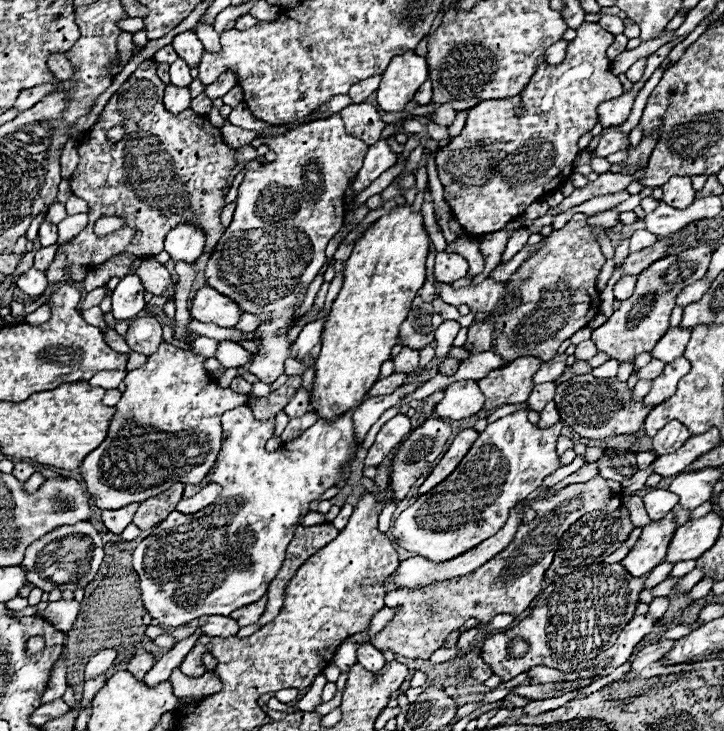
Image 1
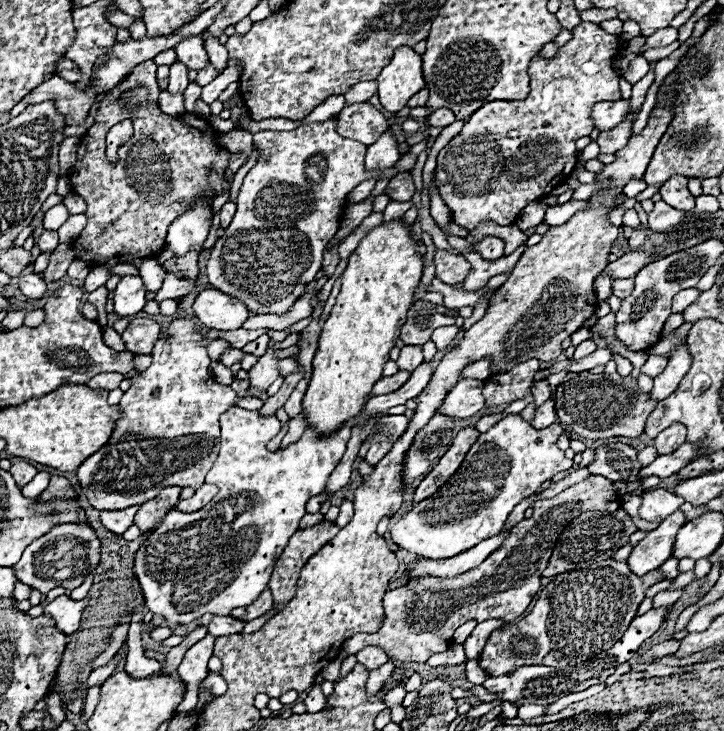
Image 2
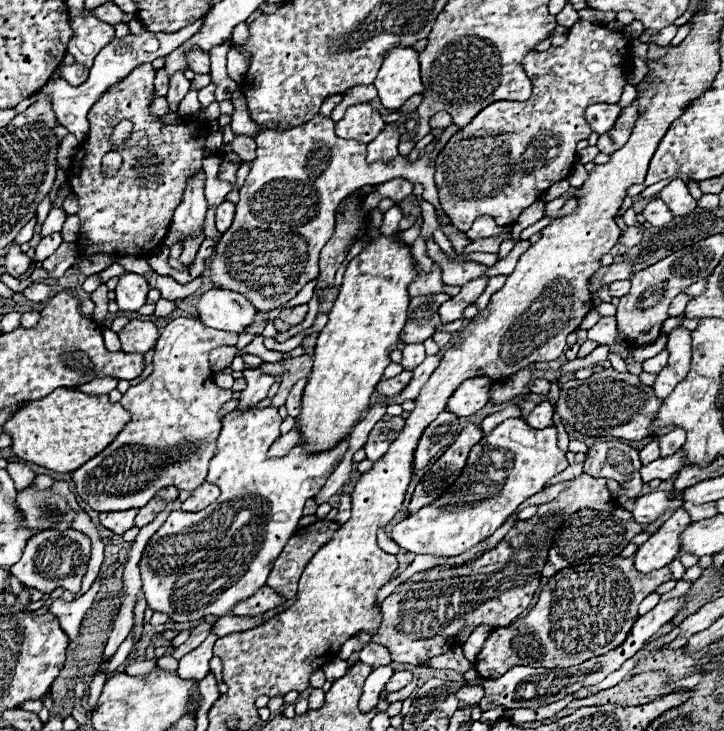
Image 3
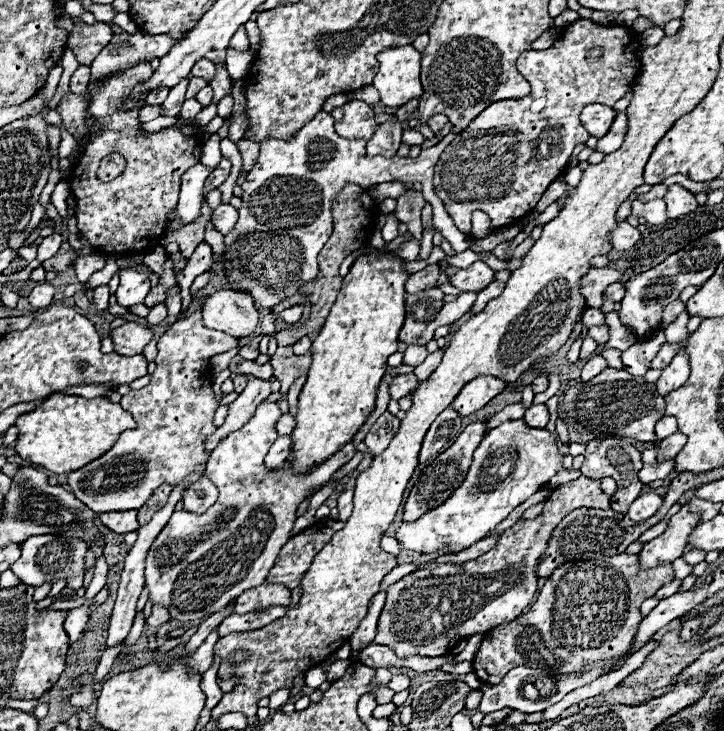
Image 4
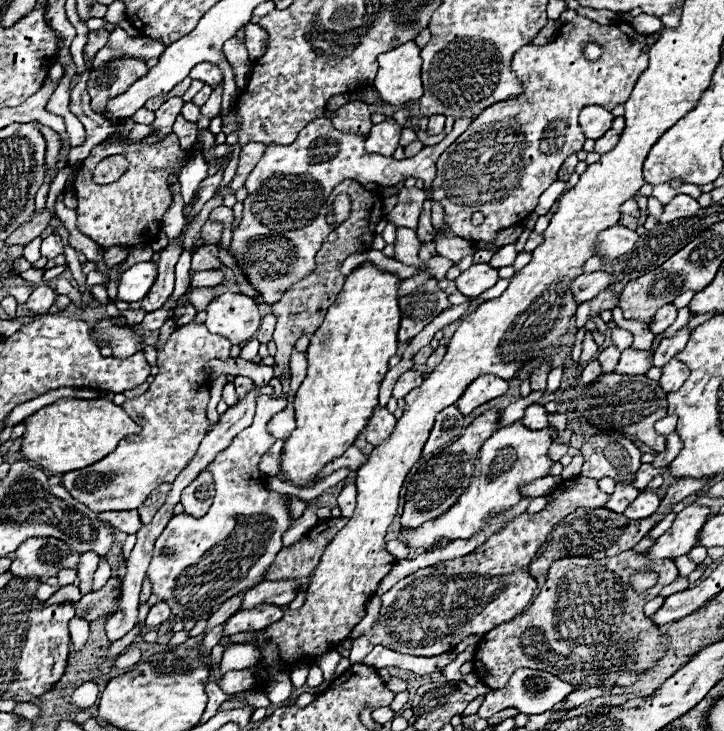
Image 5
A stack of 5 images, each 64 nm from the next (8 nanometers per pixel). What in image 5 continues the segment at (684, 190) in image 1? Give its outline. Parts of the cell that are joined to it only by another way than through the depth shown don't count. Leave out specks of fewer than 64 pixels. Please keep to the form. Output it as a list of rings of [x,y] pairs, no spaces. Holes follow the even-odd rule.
[[[678,194],[670,204],[664,206],[664,212],[660,216],[660,224],[672,222],[672,220],[678,220],[678,218],[694,216],[698,210],[700,210],[700,204],[694,198],[686,196],[686,194]]]

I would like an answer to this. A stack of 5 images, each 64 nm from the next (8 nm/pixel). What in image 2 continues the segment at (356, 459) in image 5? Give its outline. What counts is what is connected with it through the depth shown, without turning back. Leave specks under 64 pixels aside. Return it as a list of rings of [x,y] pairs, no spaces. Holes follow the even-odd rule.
[[[232,406],[220,416],[220,426],[220,454],[206,474],[208,480],[216,480],[220,488],[218,496],[198,512],[170,510],[136,552],[134,574],[140,580],[146,608],[152,614],[164,616],[172,626],[188,624],[204,614],[228,616],[234,608],[248,606],[260,596],[272,576],[274,560],[278,560],[282,548],[286,548],[290,536],[298,530],[300,518],[306,514],[306,502],[324,492],[326,480],[342,460],[350,440],[350,424],[328,438],[318,438],[314,430],[308,430],[308,436],[294,442],[294,446],[272,454],[266,446],[281,430],[280,420],[274,414],[262,416],[256,410]]]

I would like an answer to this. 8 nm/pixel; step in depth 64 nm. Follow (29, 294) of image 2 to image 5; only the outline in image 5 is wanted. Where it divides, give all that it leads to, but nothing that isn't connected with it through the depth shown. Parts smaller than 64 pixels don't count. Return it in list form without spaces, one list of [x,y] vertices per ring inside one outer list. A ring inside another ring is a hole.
[[[38,286],[38,288],[30,294],[30,298],[28,298],[28,302],[26,302],[26,308],[30,310],[32,316],[46,314],[48,308],[54,304],[54,300],[56,300],[56,292],[54,292],[50,286]]]

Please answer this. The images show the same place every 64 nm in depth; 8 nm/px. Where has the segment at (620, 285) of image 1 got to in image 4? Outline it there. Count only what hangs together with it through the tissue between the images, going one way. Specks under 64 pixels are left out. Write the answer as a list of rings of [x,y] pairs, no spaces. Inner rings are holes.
[[[620,282],[610,284],[610,286],[604,290],[604,294],[602,294],[604,300],[608,298],[608,300],[612,300],[612,302],[620,302],[622,296],[624,296],[624,284],[620,284]]]

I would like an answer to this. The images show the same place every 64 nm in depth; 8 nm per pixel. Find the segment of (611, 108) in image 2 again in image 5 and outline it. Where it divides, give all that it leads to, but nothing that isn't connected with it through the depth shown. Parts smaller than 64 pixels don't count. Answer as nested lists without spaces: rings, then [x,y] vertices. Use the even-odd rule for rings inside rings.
[[[586,106],[580,112],[580,128],[584,132],[586,138],[590,140],[598,140],[604,136],[604,132],[608,132],[608,128],[612,126],[614,116],[610,114],[610,110],[602,108],[602,106]]]

